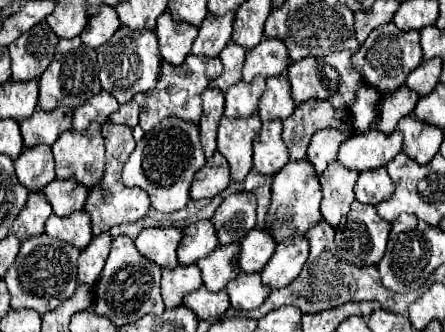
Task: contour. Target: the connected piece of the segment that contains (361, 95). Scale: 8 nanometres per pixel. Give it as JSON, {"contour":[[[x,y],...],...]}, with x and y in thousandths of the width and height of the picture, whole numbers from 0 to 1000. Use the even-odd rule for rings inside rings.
{"contour":[[[809,256],[800,268],[796,304],[791,304],[791,377],[809,395],[822,401],[836,383],[836,364],[849,346],[849,316],[854,316],[854,280],[845,268],[831,268],[822,256]]]}

